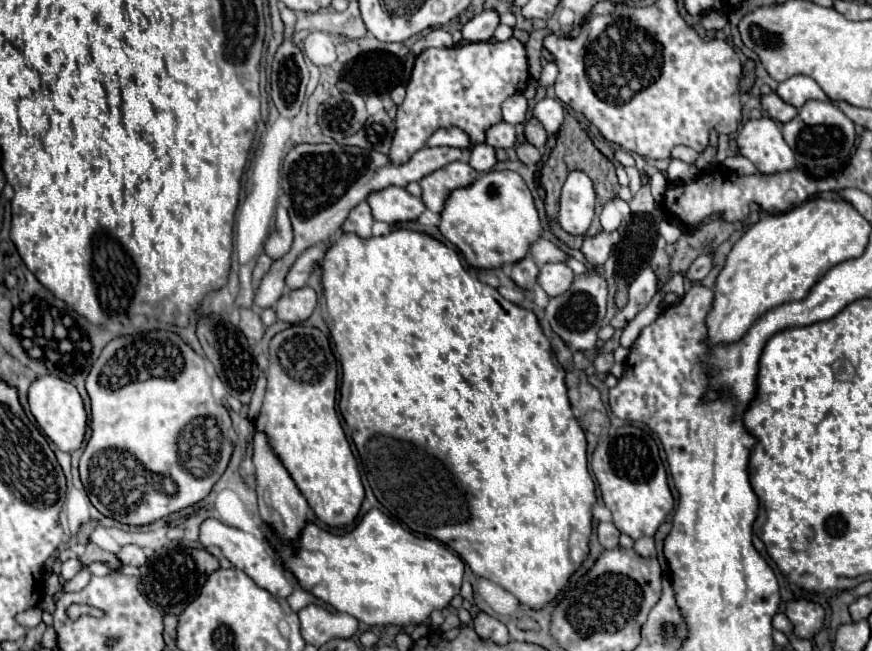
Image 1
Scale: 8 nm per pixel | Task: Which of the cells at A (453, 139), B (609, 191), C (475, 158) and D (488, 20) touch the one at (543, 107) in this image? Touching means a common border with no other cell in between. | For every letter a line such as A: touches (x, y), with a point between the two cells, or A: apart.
A: apart
B: touches (561, 123)
C: apart
D: apart

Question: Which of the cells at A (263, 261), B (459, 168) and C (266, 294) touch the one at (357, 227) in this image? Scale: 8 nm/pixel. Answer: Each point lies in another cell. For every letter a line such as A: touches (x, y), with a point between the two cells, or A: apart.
A: apart
B: apart
C: touches (349, 213)

